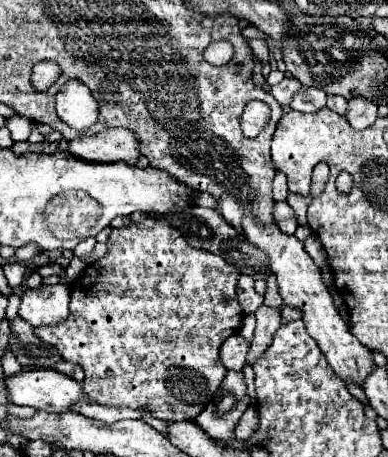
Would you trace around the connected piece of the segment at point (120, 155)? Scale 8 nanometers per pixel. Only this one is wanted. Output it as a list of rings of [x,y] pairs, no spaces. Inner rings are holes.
[[[114,127],[104,129],[96,135],[86,135],[68,141],[68,155],[88,161],[88,163],[118,163],[126,161],[128,165],[134,165],[140,157],[138,141],[132,131]]]

